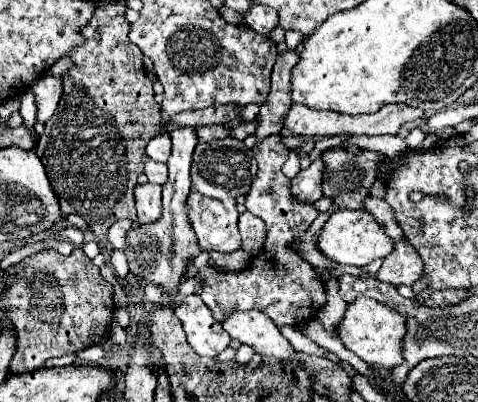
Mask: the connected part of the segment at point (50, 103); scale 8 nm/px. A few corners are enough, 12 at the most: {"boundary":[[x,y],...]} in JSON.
{"boundary":[[43,74],[33,82],[37,120],[53,116],[63,80]]}

